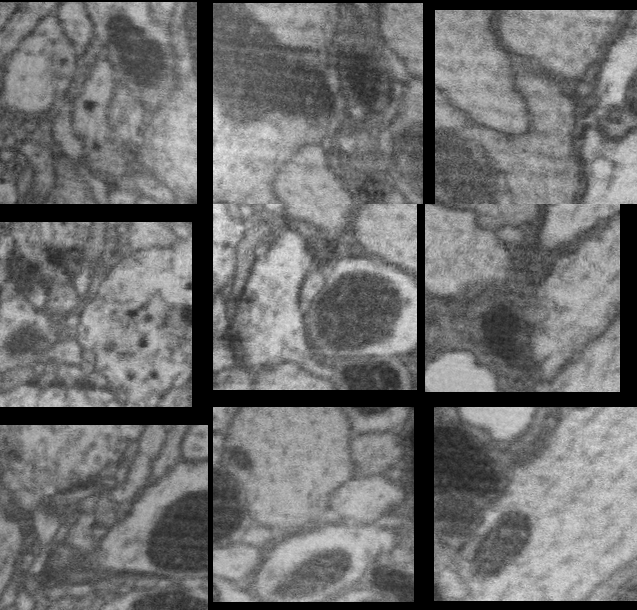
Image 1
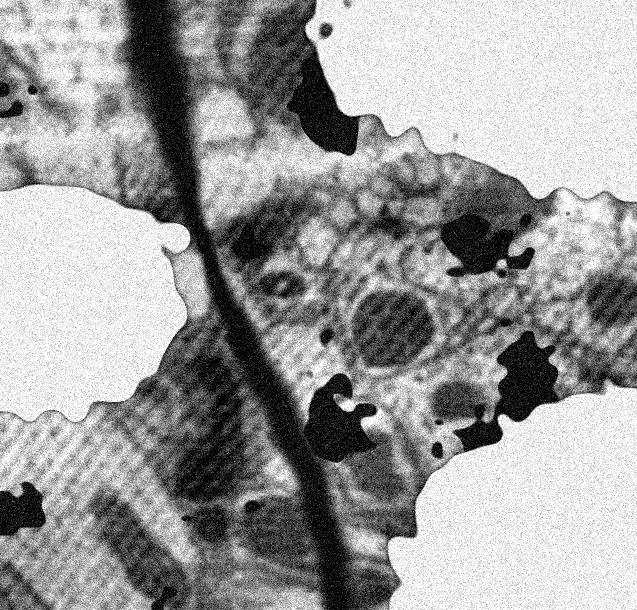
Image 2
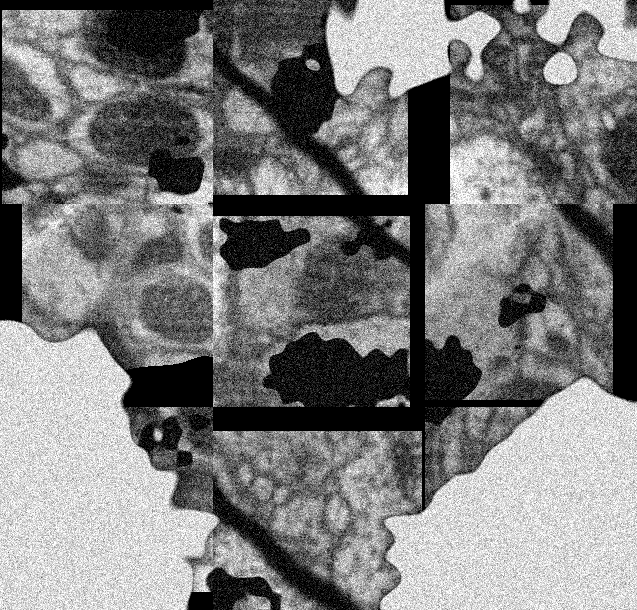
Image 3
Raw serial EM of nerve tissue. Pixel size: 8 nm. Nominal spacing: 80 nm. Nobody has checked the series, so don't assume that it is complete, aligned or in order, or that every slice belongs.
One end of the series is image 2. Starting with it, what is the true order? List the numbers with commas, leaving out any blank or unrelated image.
2, 3, 1

